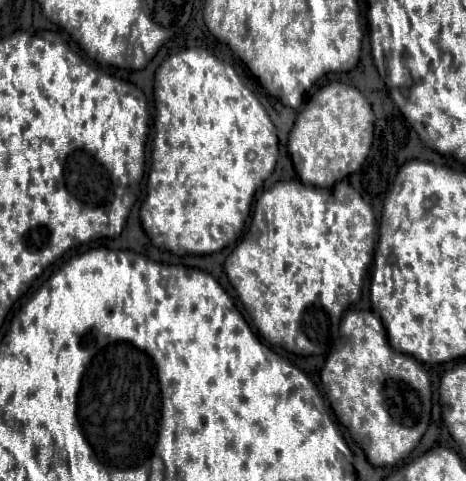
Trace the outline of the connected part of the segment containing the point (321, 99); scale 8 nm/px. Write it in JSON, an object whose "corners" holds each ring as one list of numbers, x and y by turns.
{"corners":[[332,83,312,95,298,113,288,137,288,151,304,183,330,189,336,181,362,170,372,147,374,113,366,97,350,85]]}

